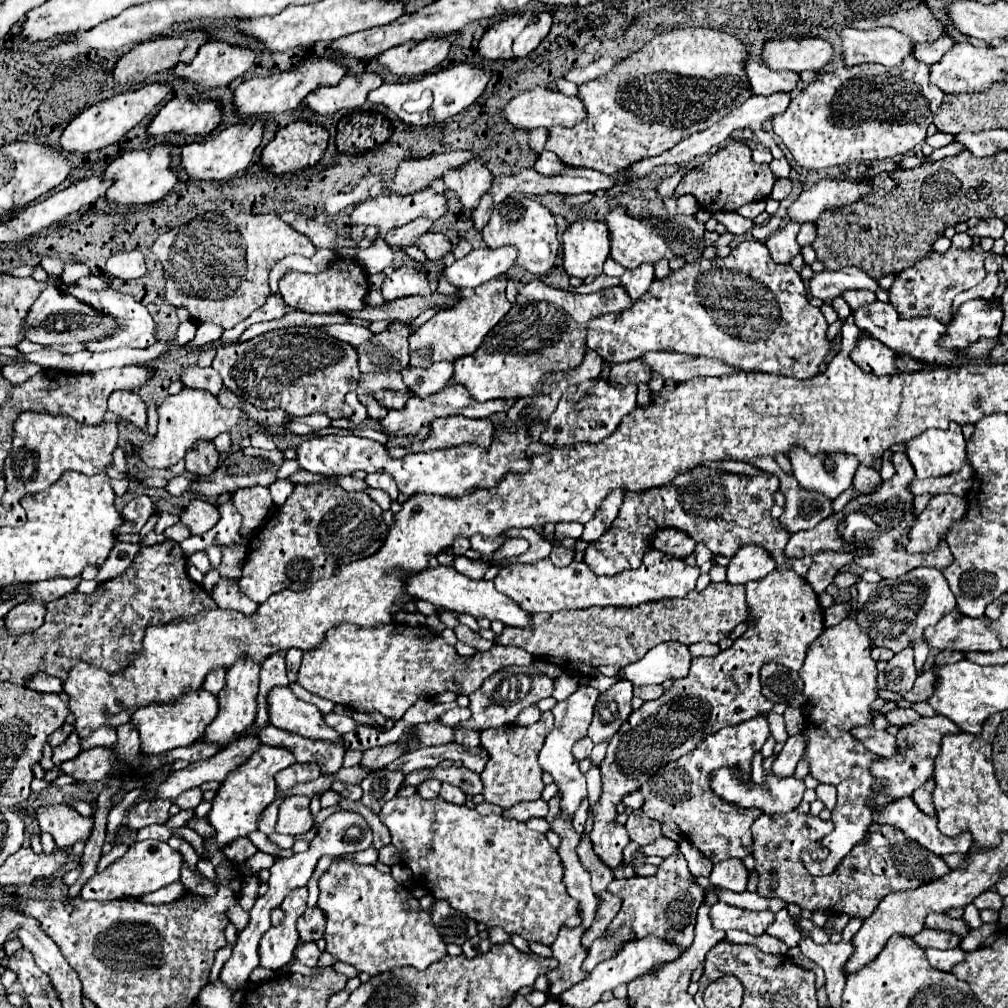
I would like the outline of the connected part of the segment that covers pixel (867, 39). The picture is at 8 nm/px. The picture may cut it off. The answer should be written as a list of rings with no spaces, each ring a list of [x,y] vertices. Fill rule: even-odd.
[[[844,28],[842,50],[846,66],[864,62],[876,62],[882,66],[900,66],[908,56],[914,54],[916,40],[896,32],[894,28],[856,30]]]

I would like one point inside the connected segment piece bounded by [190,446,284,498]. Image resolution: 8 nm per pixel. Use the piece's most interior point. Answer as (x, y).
(246, 467)

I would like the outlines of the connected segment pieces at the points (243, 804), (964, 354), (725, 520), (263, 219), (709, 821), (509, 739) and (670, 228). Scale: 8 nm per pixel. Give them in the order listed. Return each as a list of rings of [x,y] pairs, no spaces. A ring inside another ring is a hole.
[[[262,746],[258,748],[246,764],[242,764],[240,768],[236,768],[232,772],[232,776],[228,776],[222,782],[222,788],[216,792],[214,800],[212,800],[212,810],[208,812],[208,822],[214,828],[214,836],[212,838],[204,838],[204,848],[206,854],[210,852],[218,852],[224,850],[230,842],[238,840],[238,838],[246,838],[250,832],[254,832],[258,828],[258,818],[264,812],[264,808],[268,804],[274,802],[274,792],[276,792],[276,782],[274,782],[274,774],[292,766],[296,760],[294,756],[286,750],[286,748],[272,748],[272,746]]]
[[[874,302],[874,304],[866,304],[858,310],[854,310],[854,320],[856,326],[860,330],[868,330],[876,340],[884,342],[888,348],[892,348],[898,354],[908,354],[914,360],[926,362],[926,364],[952,364],[956,360],[988,360],[988,352],[992,352],[992,348],[996,348],[996,338],[988,338],[988,340],[978,340],[976,344],[970,344],[964,350],[954,350],[954,348],[944,348],[940,346],[940,340],[946,336],[948,324],[942,324],[940,320],[936,320],[934,316],[924,316],[924,318],[912,318],[912,320],[902,320],[896,312],[896,308],[892,308],[890,302]]]
[[[694,468],[692,472],[676,476],[676,480],[664,488],[652,488],[640,496],[626,494],[616,524],[612,524],[612,528],[600,540],[588,544],[584,562],[592,568],[594,574],[606,576],[618,574],[626,568],[638,568],[644,552],[652,550],[650,538],[654,532],[658,528],[678,528],[696,542],[702,542],[714,556],[720,554],[732,558],[744,544],[758,544],[764,550],[770,548],[768,552],[776,560],[778,568],[790,566],[798,570],[800,576],[806,576],[804,562],[808,564],[812,558],[800,560],[800,566],[794,566],[794,560],[784,556],[784,546],[790,534],[782,530],[780,522],[768,514],[774,506],[776,490],[778,478],[774,474],[740,476],[732,472],[720,472],[716,468]]]
[[[224,210],[206,212],[184,226],[160,234],[152,252],[164,266],[166,300],[176,308],[186,308],[194,322],[218,324],[226,330],[246,320],[266,302],[270,294],[268,274],[276,262],[292,254],[314,256],[316,248],[306,236],[296,232],[276,214],[252,216],[236,210]],[[234,275],[240,277],[240,285],[232,288],[235,292],[226,292],[226,276]],[[212,288],[220,300],[216,306],[210,304]]]
[[[756,716],[748,722],[728,726],[712,736],[706,736],[690,754],[674,760],[672,764],[666,764],[652,776],[652,780],[648,780],[648,784],[642,784],[640,792],[644,796],[644,814],[652,820],[658,820],[660,824],[674,822],[688,840],[696,836],[696,848],[712,864],[730,858],[744,860],[752,854],[754,848],[750,826],[762,812],[756,808],[736,808],[736,804],[724,804],[720,796],[712,796],[712,788],[708,788],[708,784],[712,784],[712,772],[722,766],[734,768],[738,778],[750,782],[752,758],[762,750],[768,736],[770,726],[764,716]]]
[[[542,712],[542,718],[532,726],[500,726],[492,730],[480,732],[480,746],[488,752],[490,760],[484,768],[484,798],[486,802],[498,804],[500,808],[512,808],[512,804],[520,804],[524,800],[538,800],[542,794],[542,768],[538,766],[538,752],[544,744],[546,734],[554,728],[552,712]]]
[[[616,208],[606,216],[606,224],[610,230],[612,250],[610,256],[620,262],[624,268],[638,268],[640,264],[656,264],[660,260],[672,260],[676,256],[684,256],[686,260],[700,258],[704,246],[704,224],[698,224],[692,216],[674,216],[670,218],[630,218],[624,208]]]

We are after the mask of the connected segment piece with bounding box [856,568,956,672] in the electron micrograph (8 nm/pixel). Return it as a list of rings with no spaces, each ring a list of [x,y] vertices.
[[[914,568],[906,576],[896,580],[880,580],[878,584],[866,584],[858,580],[858,600],[856,600],[856,620],[860,628],[868,634],[874,646],[890,648],[900,652],[906,646],[914,650],[914,664],[918,672],[924,670],[928,658],[928,646],[924,644],[924,630],[936,624],[942,616],[954,610],[956,600],[948,588],[946,578],[936,568]]]

